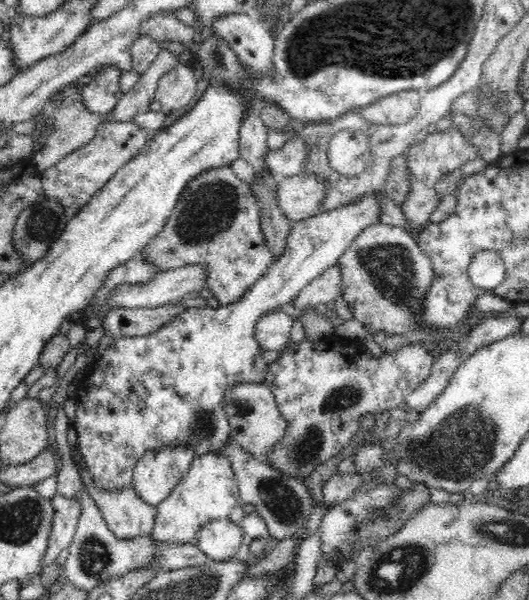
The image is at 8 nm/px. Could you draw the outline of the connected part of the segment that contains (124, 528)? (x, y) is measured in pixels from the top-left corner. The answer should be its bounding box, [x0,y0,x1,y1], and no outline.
[77,467,157,538]

